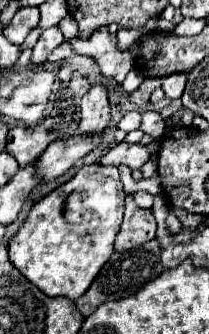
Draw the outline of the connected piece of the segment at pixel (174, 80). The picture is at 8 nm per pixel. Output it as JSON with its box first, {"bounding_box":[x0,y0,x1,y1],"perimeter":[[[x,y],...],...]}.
{"bounding_box":[162,73,186,99],"perimeter":[[[174,73],[174,75],[162,77],[162,89],[164,89],[166,97],[170,97],[170,99],[182,97],[184,85],[186,85],[186,75],[184,73]]]}

